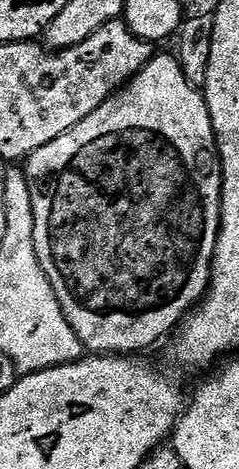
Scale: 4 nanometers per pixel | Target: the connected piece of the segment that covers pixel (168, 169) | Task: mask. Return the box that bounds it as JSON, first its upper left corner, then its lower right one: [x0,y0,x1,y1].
[25,54,223,354]

